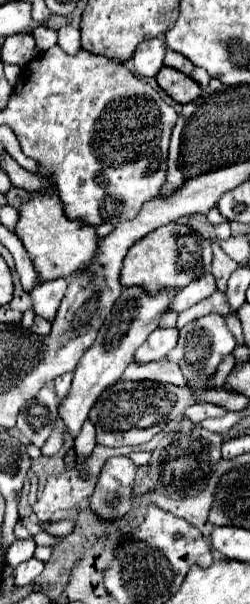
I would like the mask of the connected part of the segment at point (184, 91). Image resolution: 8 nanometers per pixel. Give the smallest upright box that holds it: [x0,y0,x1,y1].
[156,67,202,105]

